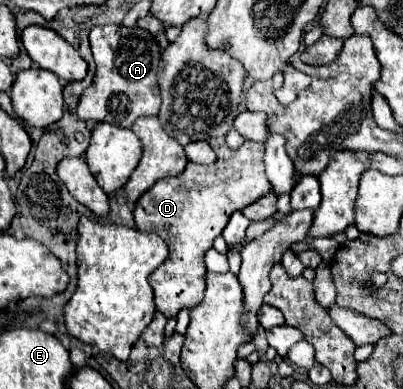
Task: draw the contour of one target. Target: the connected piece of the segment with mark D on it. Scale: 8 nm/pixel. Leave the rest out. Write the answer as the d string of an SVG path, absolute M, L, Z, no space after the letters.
M210 140L218 160L214 168L188 162L184 172L174 178L162 178L146 190L134 208L134 222L140 230L150 230L162 236L170 248L168 258L150 274L156 310L176 316L182 308L194 308L204 298L204 254L212 248L216 236L226 228L232 212L242 210L272 190L266 178L263 162L264 148L258 142L246 140L238 150L226 146L224 140Z

